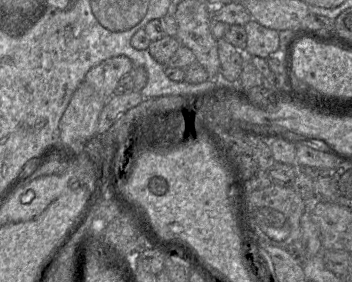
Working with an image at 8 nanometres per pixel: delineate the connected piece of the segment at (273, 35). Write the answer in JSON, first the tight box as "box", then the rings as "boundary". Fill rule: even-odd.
{"box":[244,20,282,59],"boundary":[[[254,20],[248,22],[244,28],[247,36],[244,53],[247,57],[268,59],[282,53],[278,31],[265,28]]]}

